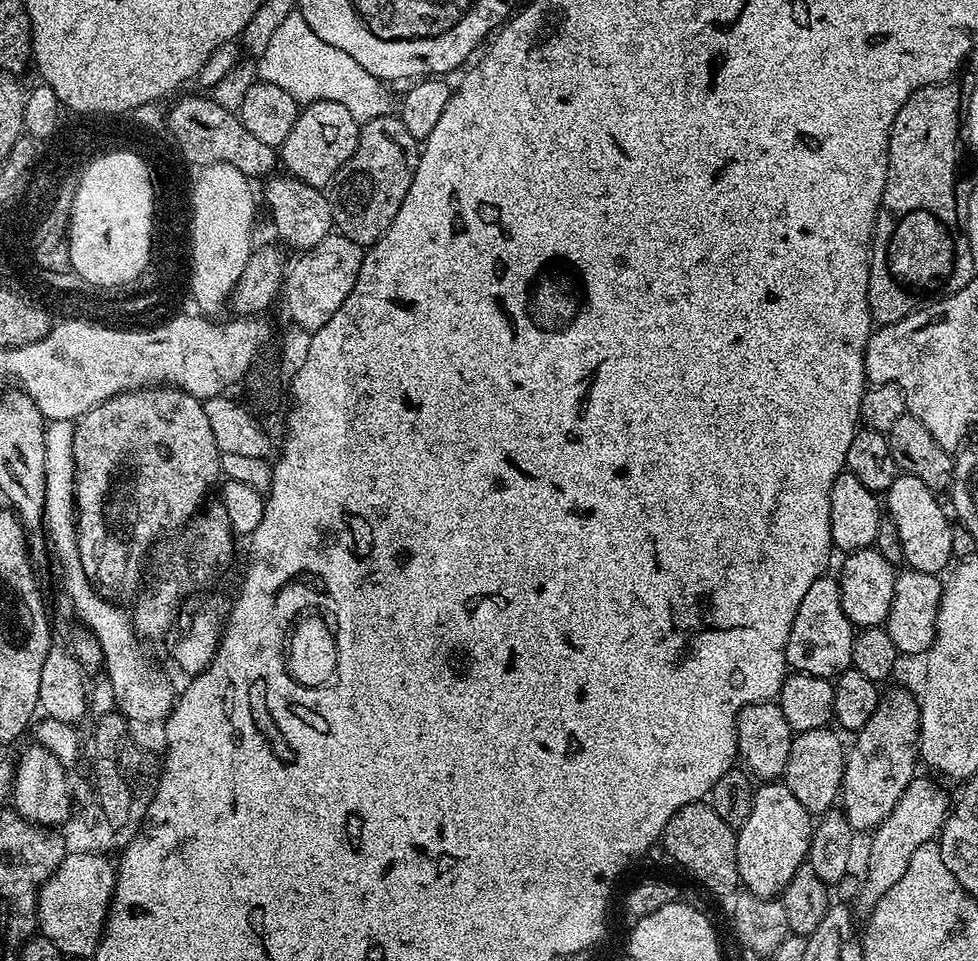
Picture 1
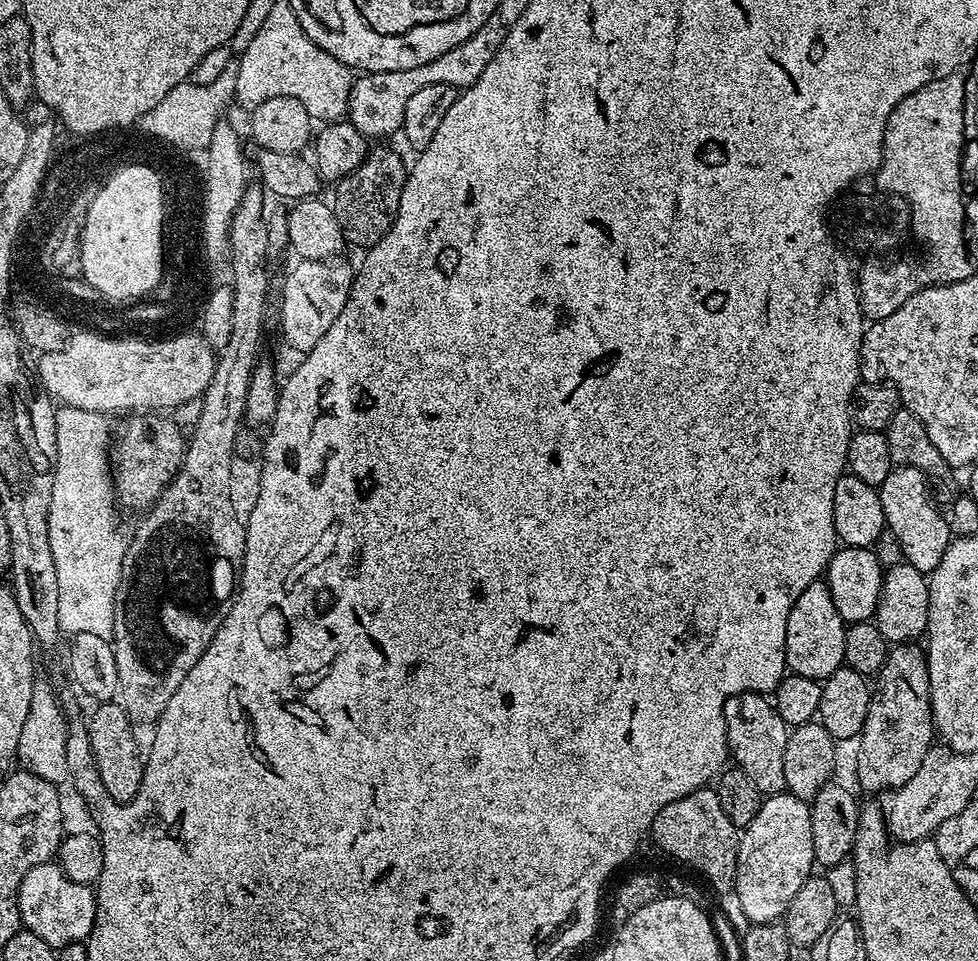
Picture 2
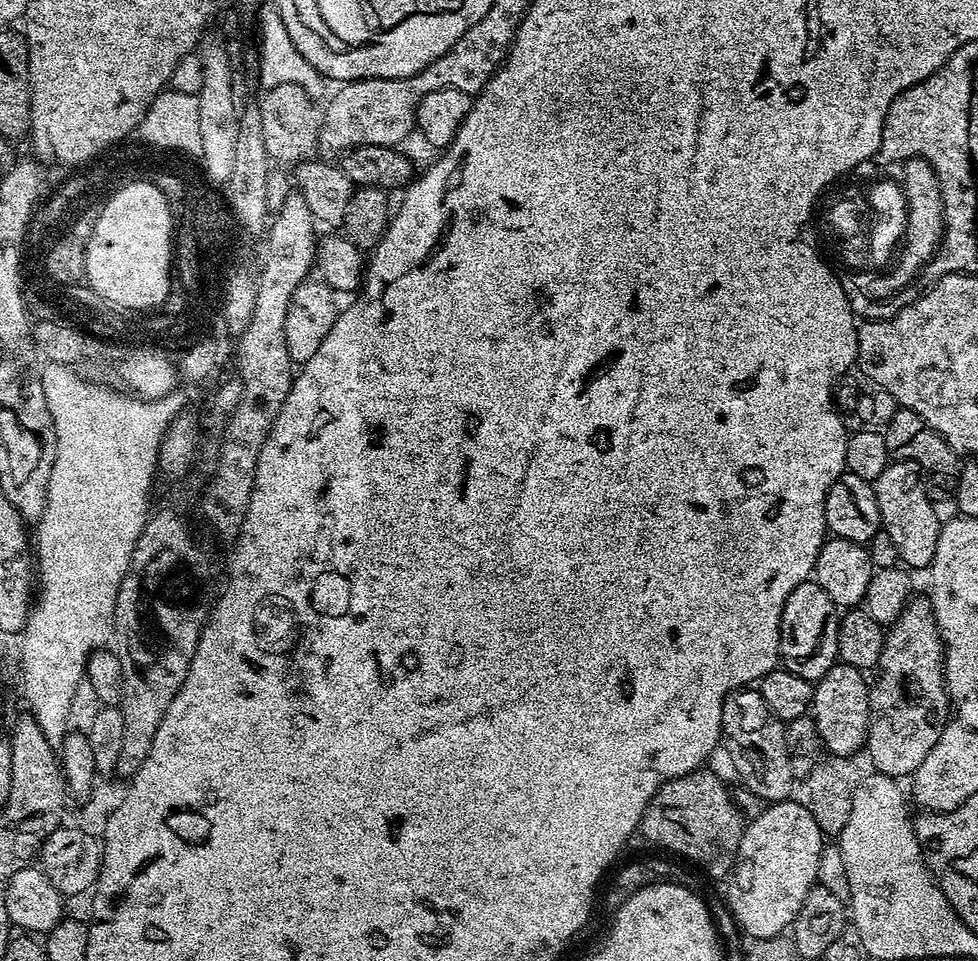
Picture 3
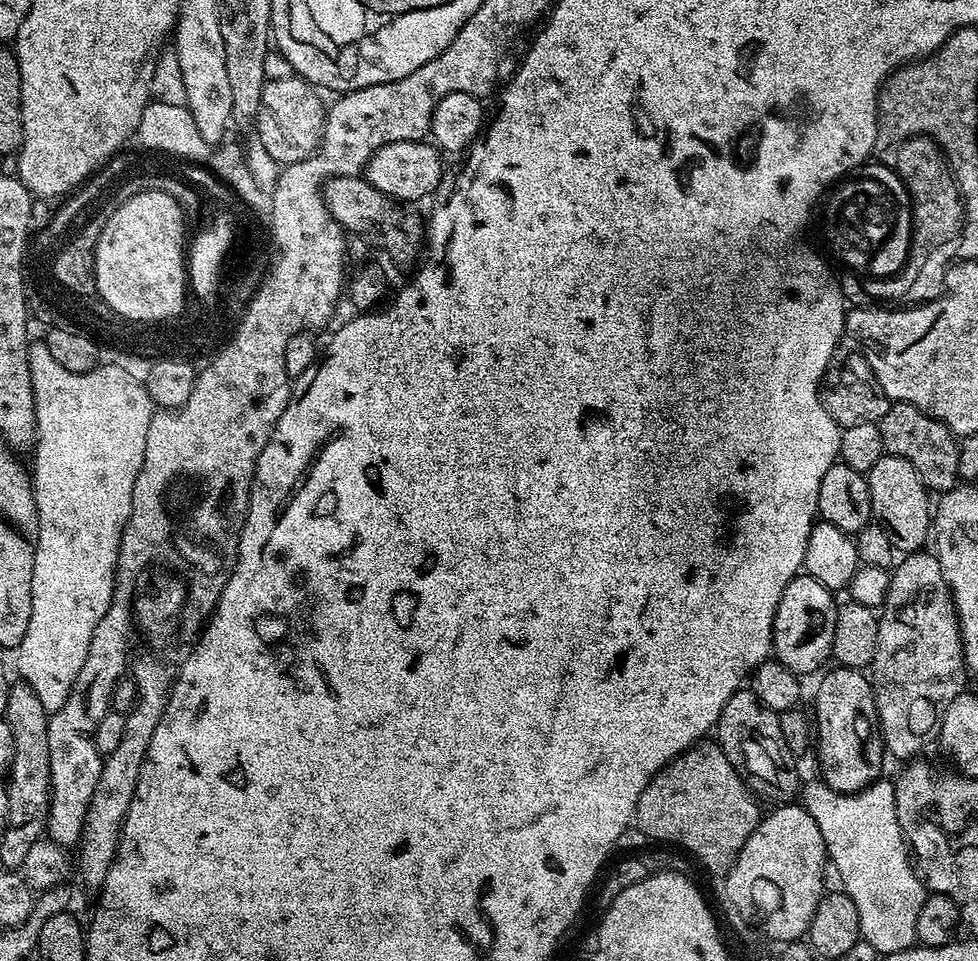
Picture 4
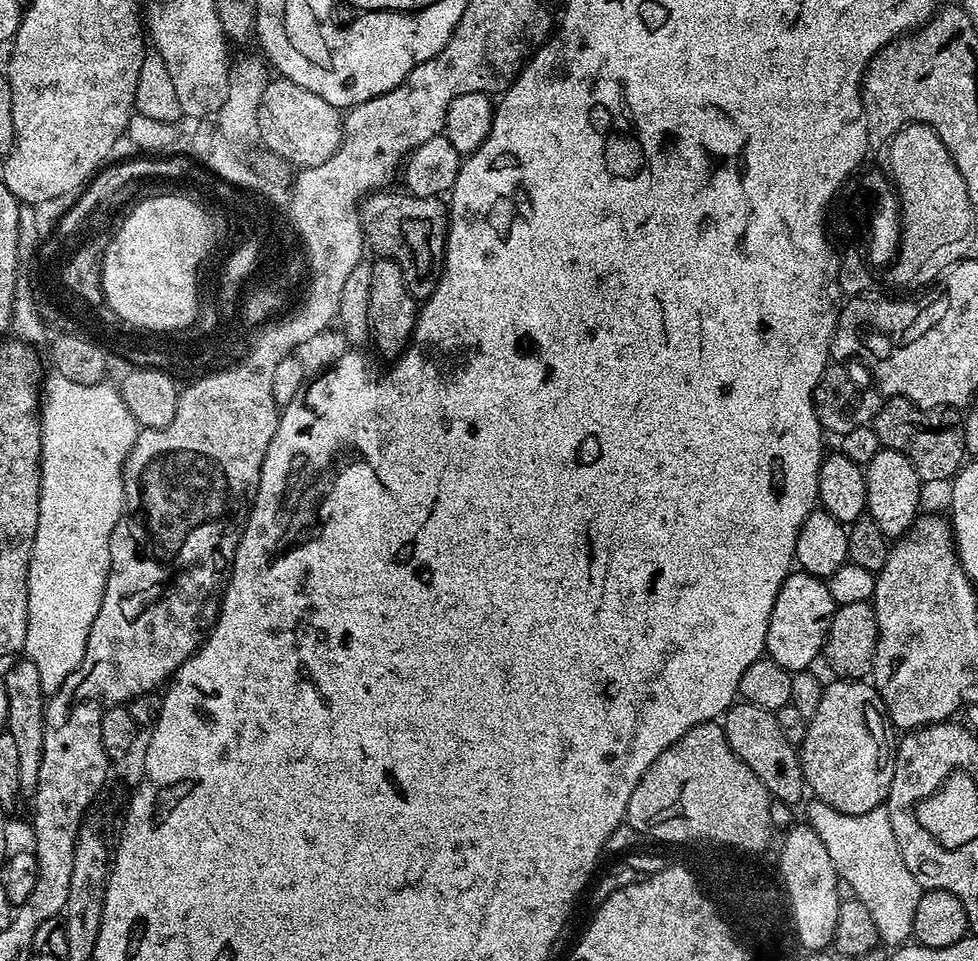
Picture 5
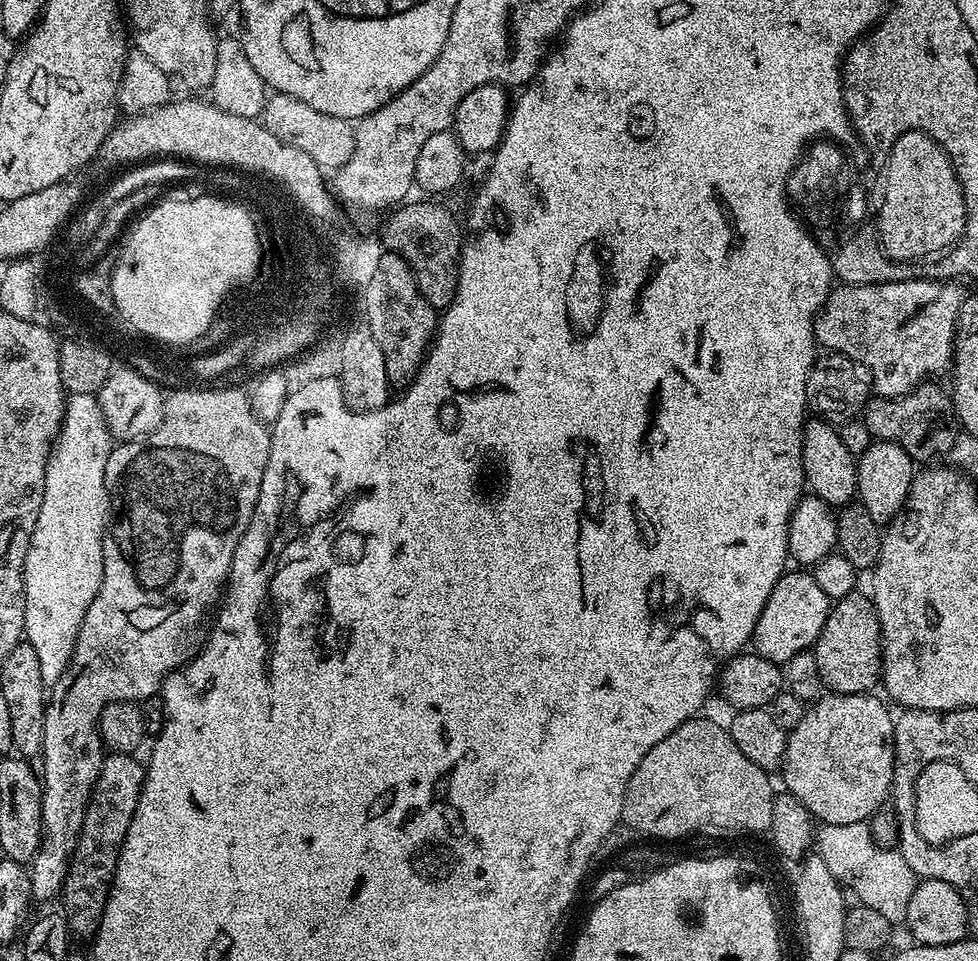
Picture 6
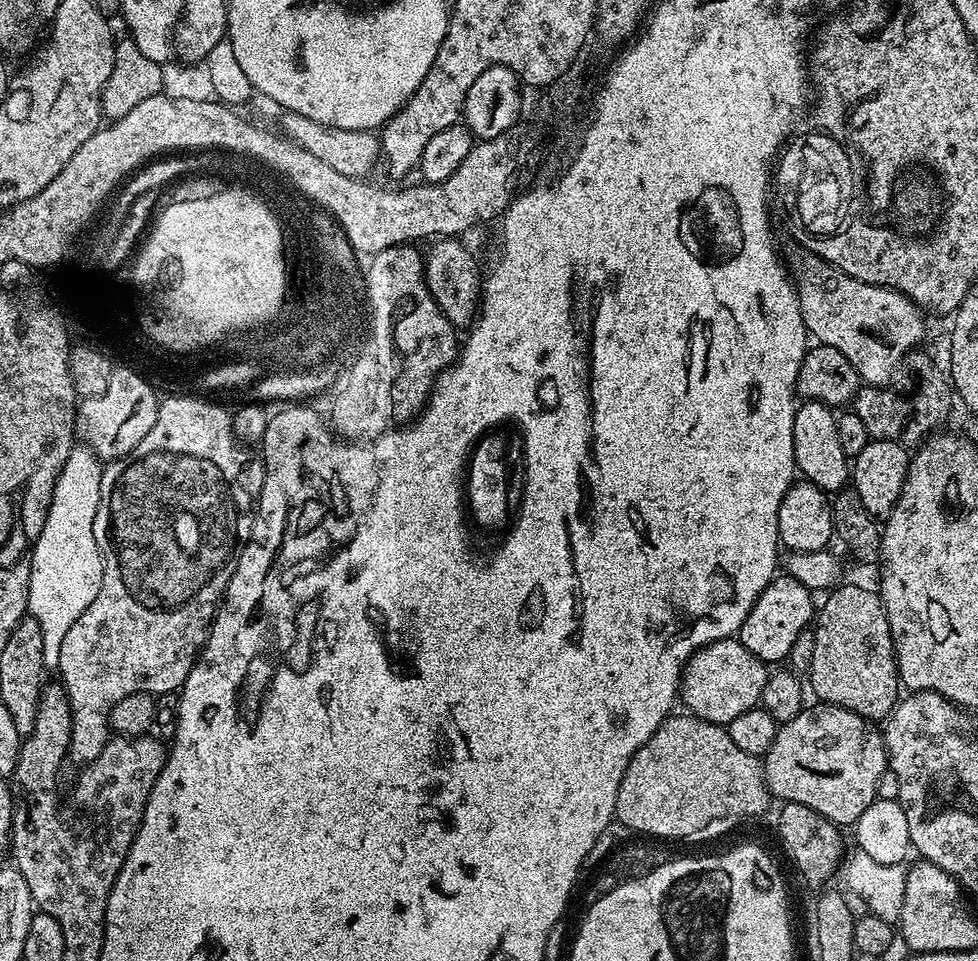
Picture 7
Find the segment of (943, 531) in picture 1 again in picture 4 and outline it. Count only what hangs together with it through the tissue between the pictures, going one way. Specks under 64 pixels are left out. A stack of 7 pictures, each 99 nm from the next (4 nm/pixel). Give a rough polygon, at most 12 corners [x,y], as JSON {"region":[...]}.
{"region":[[906,458],[866,475],[873,521],[901,553],[929,543],[930,492]]}

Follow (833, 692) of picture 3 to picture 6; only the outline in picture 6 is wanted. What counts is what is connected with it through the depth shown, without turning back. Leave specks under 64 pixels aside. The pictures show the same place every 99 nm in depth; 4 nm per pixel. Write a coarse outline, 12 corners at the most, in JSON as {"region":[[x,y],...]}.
{"region":[[824,694],[787,733],[783,787],[820,824],[892,790],[876,694]]}

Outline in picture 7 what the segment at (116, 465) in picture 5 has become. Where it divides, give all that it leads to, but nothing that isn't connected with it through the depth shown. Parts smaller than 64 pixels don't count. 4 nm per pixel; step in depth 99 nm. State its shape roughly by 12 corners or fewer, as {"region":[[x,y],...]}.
{"region":[[72,451],[30,553],[42,658],[102,586],[101,461]]}

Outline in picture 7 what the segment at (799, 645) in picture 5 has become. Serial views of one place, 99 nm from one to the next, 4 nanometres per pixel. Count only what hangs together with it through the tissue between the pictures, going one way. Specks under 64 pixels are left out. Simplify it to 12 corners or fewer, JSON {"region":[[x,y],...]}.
{"region":[[769,582],[738,639],[769,666],[787,661],[814,620],[814,592]]}

